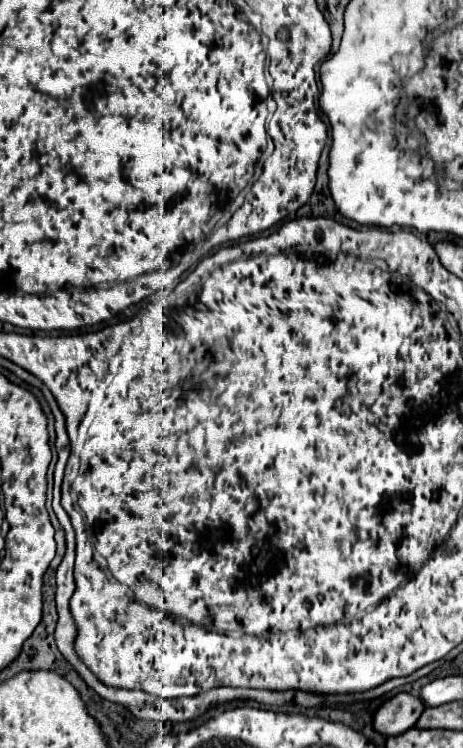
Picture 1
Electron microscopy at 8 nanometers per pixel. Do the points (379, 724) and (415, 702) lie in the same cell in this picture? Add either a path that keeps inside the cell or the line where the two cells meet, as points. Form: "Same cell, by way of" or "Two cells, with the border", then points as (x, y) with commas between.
Same cell, by way of (393, 727), (405, 708)

